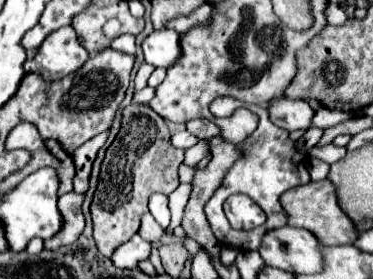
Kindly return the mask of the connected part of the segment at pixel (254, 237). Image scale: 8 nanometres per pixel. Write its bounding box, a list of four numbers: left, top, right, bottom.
[205,97,309,251]

